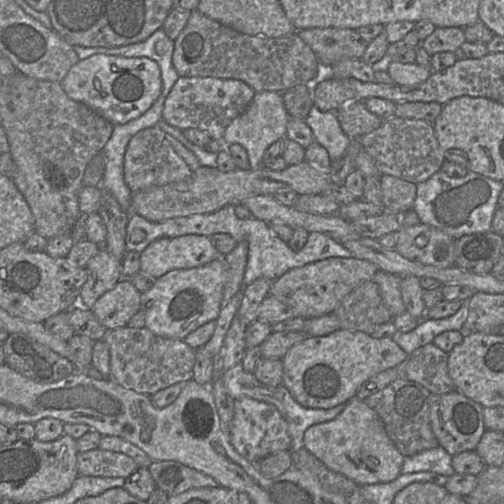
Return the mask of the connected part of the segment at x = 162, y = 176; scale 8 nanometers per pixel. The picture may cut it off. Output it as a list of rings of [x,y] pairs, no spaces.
[[[158,126],[146,128],[129,141],[124,157],[124,179],[134,193],[188,178],[201,166],[195,154]]]

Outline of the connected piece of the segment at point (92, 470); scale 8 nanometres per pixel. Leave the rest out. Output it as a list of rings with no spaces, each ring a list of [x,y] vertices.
[[[96,448],[87,452],[79,452],[77,467],[80,476],[126,479],[139,468],[139,465],[124,453]]]

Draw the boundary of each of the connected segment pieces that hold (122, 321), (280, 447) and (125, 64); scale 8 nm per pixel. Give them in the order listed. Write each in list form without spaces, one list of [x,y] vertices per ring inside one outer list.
[[[122,278],[116,286],[103,294],[94,304],[92,311],[97,320],[108,330],[125,327],[130,319],[141,309],[142,293],[131,278]]]
[[[250,397],[235,399],[234,416],[228,425],[228,433],[236,451],[254,463],[278,451],[291,451],[292,440],[282,414],[274,405]]]
[[[94,54],[73,65],[61,84],[69,98],[91,108],[113,125],[142,116],[162,92],[160,67],[148,57]]]

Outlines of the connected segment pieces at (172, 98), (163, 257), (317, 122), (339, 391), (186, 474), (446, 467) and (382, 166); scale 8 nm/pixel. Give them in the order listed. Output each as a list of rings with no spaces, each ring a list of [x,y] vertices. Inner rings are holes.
[[[180,76],[165,100],[162,119],[180,130],[199,129],[208,132],[216,141],[223,141],[228,125],[247,109],[255,94],[256,92],[249,85],[238,79]]]
[[[204,235],[160,238],[140,253],[140,270],[158,279],[171,270],[200,267],[221,257]]]
[[[313,104],[305,120],[315,140],[328,151],[331,162],[341,158],[351,143],[343,132],[336,111],[321,111]]]
[[[339,329],[324,336],[306,336],[283,356],[283,385],[291,395],[304,407],[330,409],[347,403],[356,397],[360,387],[375,375],[397,367],[408,356],[392,337],[375,338],[371,334]]]
[[[153,461],[148,469],[157,488],[169,497],[194,488],[220,486],[213,477],[177,461]]]
[[[439,445],[436,448],[405,457],[401,473],[433,472],[450,477],[455,474],[452,466],[452,457],[453,456]]]
[[[393,116],[361,138],[362,148],[373,159],[381,175],[389,174],[418,184],[442,168],[445,158],[439,147],[433,124],[422,119]]]

